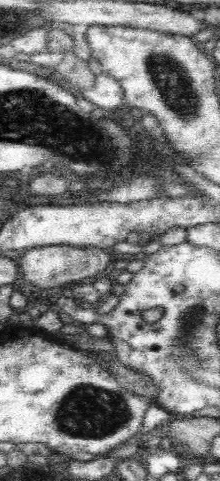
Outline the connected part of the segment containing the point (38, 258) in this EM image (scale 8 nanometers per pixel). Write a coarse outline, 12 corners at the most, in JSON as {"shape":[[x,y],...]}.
{"shape":[[46,246],[16,260],[35,288],[65,287],[102,275],[99,248]]}

